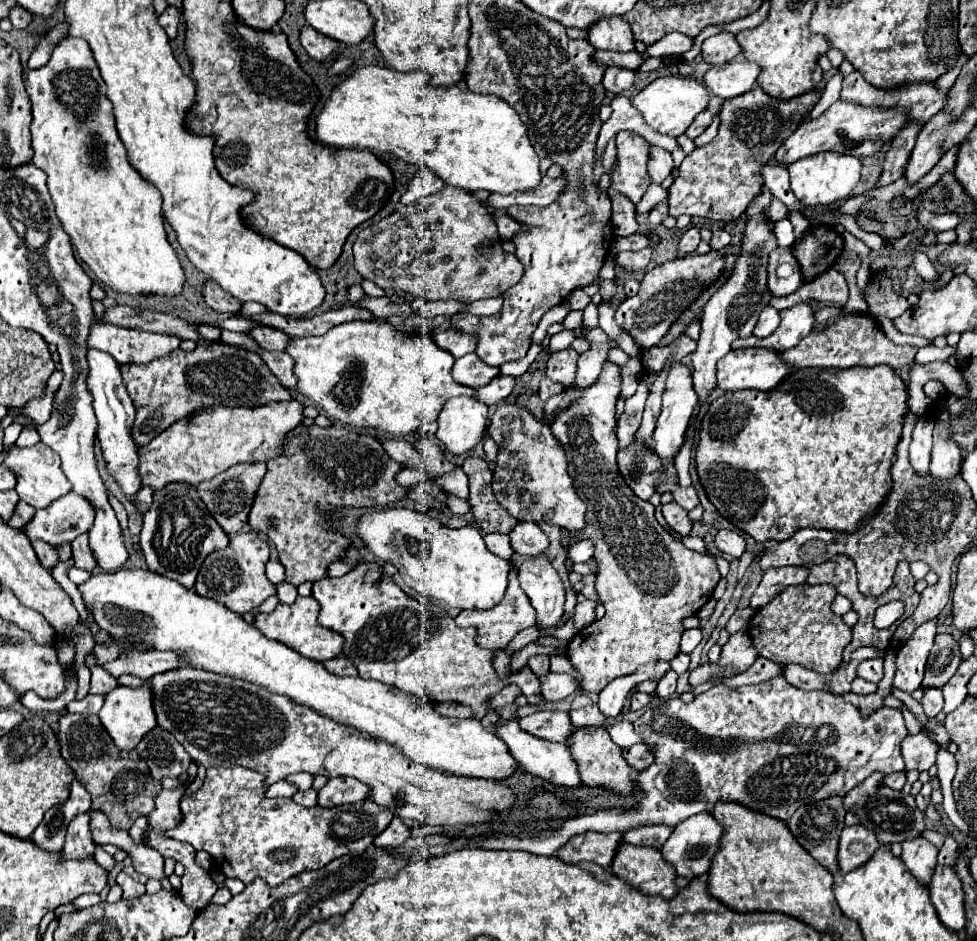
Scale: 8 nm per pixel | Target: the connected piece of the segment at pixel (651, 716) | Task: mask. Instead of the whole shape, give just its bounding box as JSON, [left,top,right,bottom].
[413,676,907,858]

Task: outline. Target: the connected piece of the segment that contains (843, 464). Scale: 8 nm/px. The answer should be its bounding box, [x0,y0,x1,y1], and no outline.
[695,366,907,542]

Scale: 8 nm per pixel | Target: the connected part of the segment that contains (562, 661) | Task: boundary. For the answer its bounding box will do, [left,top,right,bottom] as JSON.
[551,654,573,674]

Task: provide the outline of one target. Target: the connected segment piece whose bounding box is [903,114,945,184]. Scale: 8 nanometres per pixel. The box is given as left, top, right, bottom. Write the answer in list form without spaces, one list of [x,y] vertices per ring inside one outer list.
[[[935,114],[917,134],[915,148],[905,166],[903,178],[909,184],[917,184],[939,162],[941,150],[937,150],[937,138],[941,138],[941,134],[945,134],[945,114]]]

